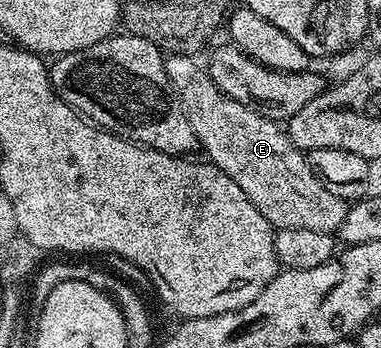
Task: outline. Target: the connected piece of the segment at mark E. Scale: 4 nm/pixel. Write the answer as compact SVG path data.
M166 55L165 69L167 70L167 78L169 86L177 101L181 104L183 114L187 118L187 122L191 122L191 130L195 130L195 138L199 145L200 151L205 151L208 163L213 164L219 170L223 170L223 174L227 174L227 178L231 178L235 182L235 186L239 186L239 190L243 190L243 194L247 194L247 198L255 206L255 210L259 210L259 214L263 214L263 218L267 218L267 222L272 224L274 229L290 228L291 230L319 230L320 232L336 233L340 225L347 218L350 205L343 198L339 198L339 194L331 194L331 190L327 190L327 186L323 186L323 182L319 182L319 178L315 178L315 174L311 170L306 153L296 148L291 142L288 131L278 121L268 120L263 114L259 114L255 110L251 110L247 106L243 106L243 102L235 102L235 98L227 98L227 94L223 94L219 90L219 86L215 86L215 82L211 82L208 71L204 67L196 68L193 65L194 57L192 55Z

